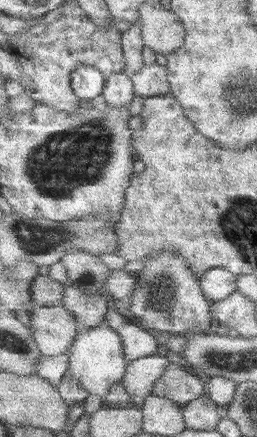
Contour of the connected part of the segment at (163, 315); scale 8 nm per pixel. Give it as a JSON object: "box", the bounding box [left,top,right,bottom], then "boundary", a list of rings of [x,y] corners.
{"box":[123,251,212,336],"boundary":[[[164,251],[164,255],[154,255],[150,261],[146,261],[146,267],[136,272],[136,275],[137,288],[123,306],[134,320],[162,333],[181,336],[210,331],[212,303],[185,257],[173,251]]]}

